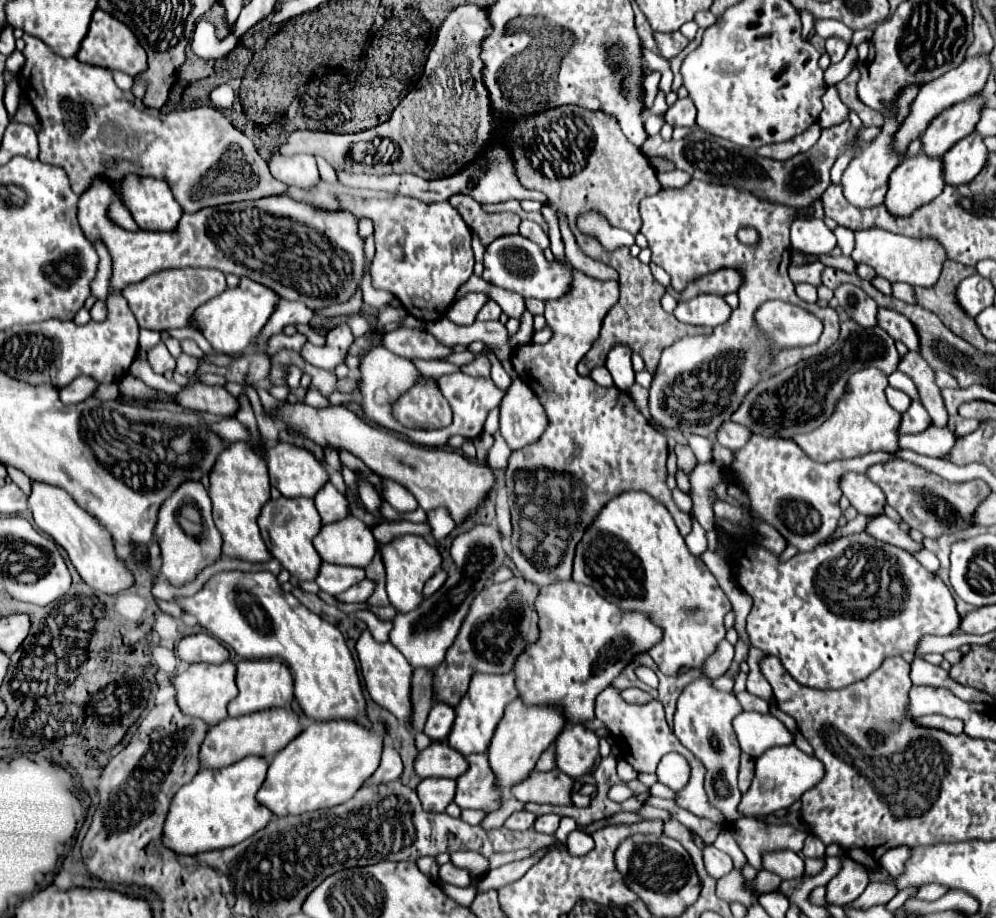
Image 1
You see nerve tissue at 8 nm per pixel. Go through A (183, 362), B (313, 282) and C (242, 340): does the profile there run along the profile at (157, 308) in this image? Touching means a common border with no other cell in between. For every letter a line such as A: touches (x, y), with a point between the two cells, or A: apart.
A: apart
B: touches (173, 268)
C: touches (205, 302)

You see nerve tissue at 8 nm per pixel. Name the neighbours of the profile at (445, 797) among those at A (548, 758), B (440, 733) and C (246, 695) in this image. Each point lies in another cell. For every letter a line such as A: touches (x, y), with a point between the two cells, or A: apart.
A: apart
B: apart
C: apart

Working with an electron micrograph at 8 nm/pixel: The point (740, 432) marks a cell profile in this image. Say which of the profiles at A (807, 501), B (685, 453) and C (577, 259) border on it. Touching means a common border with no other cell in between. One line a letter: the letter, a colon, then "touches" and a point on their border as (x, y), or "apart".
A: touches (744, 444)
B: apart
C: apart

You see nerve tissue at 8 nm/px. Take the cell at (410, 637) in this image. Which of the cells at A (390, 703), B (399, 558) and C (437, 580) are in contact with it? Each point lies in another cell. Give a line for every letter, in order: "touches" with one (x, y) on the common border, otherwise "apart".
A: touches (402, 654)
B: touches (410, 610)
C: touches (438, 589)

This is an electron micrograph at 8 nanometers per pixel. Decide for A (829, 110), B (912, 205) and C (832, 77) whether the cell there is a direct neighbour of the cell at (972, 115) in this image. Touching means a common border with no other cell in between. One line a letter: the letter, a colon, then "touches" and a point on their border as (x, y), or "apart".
A: apart
B: touches (930, 156)
C: apart

